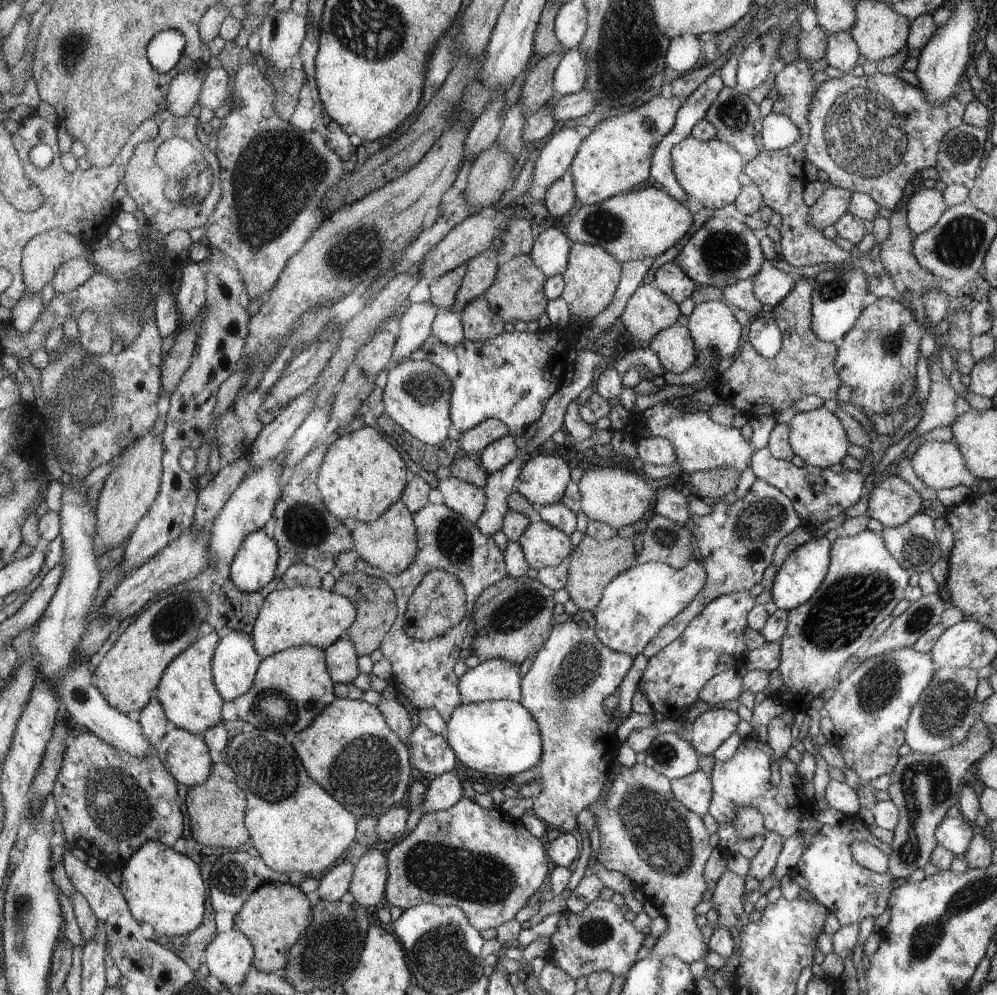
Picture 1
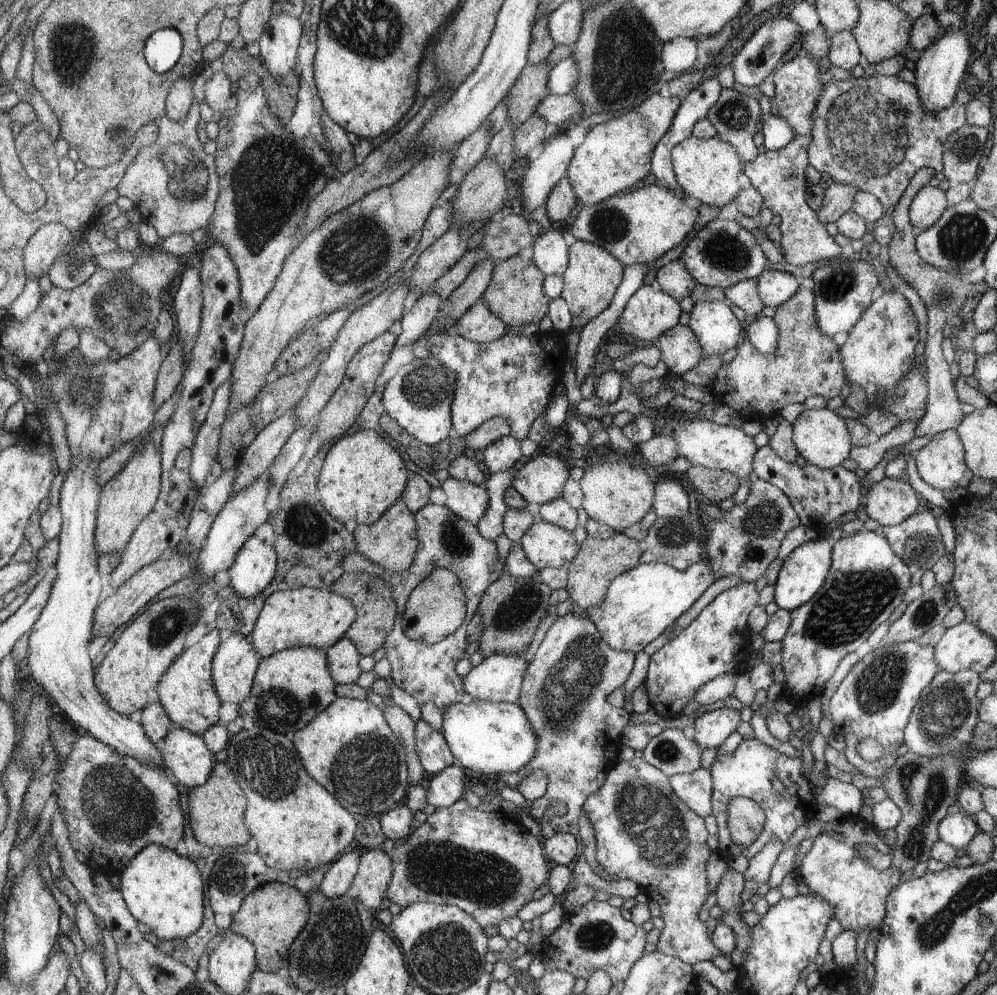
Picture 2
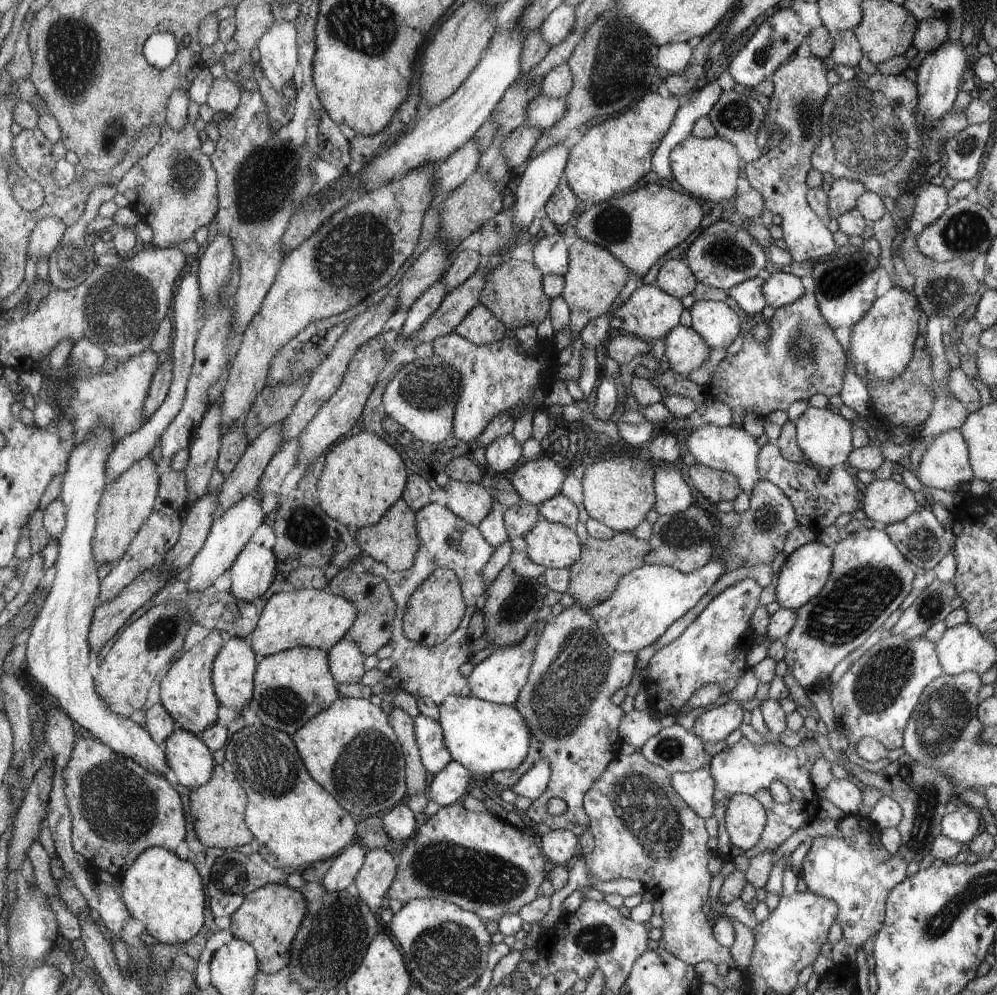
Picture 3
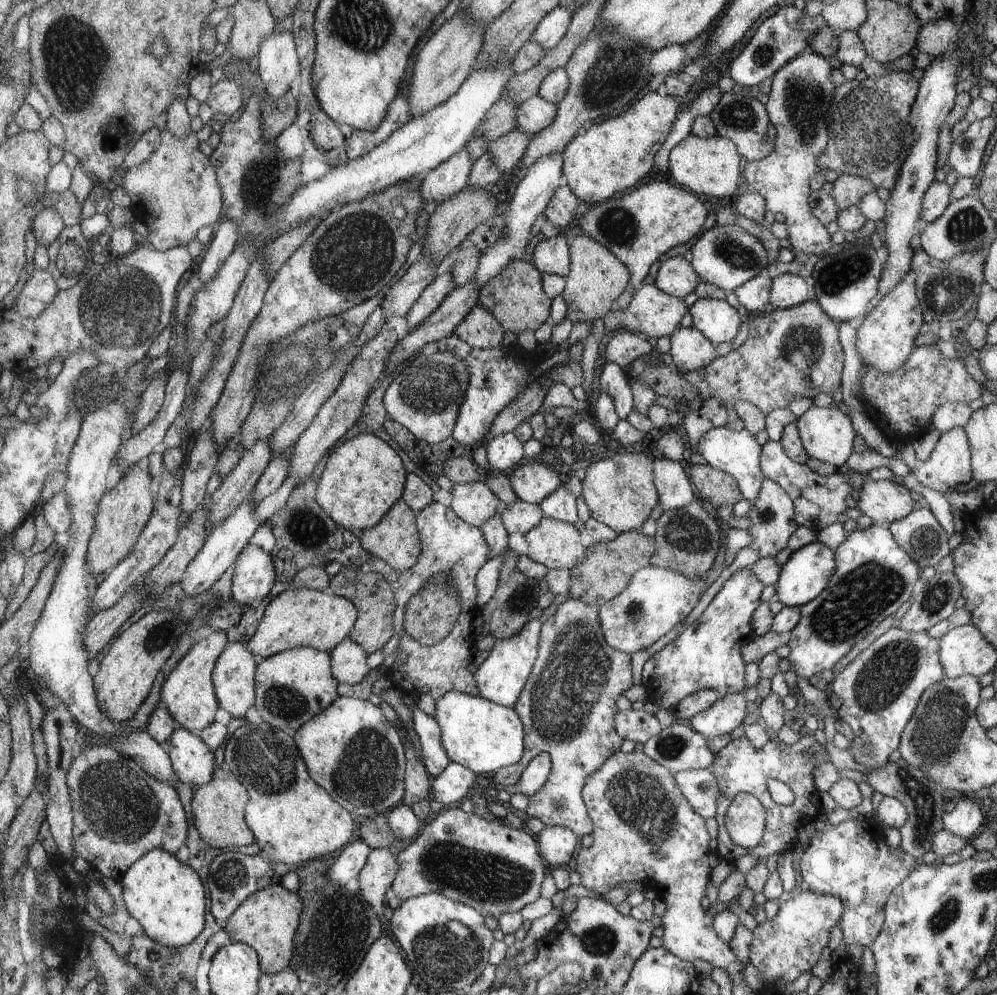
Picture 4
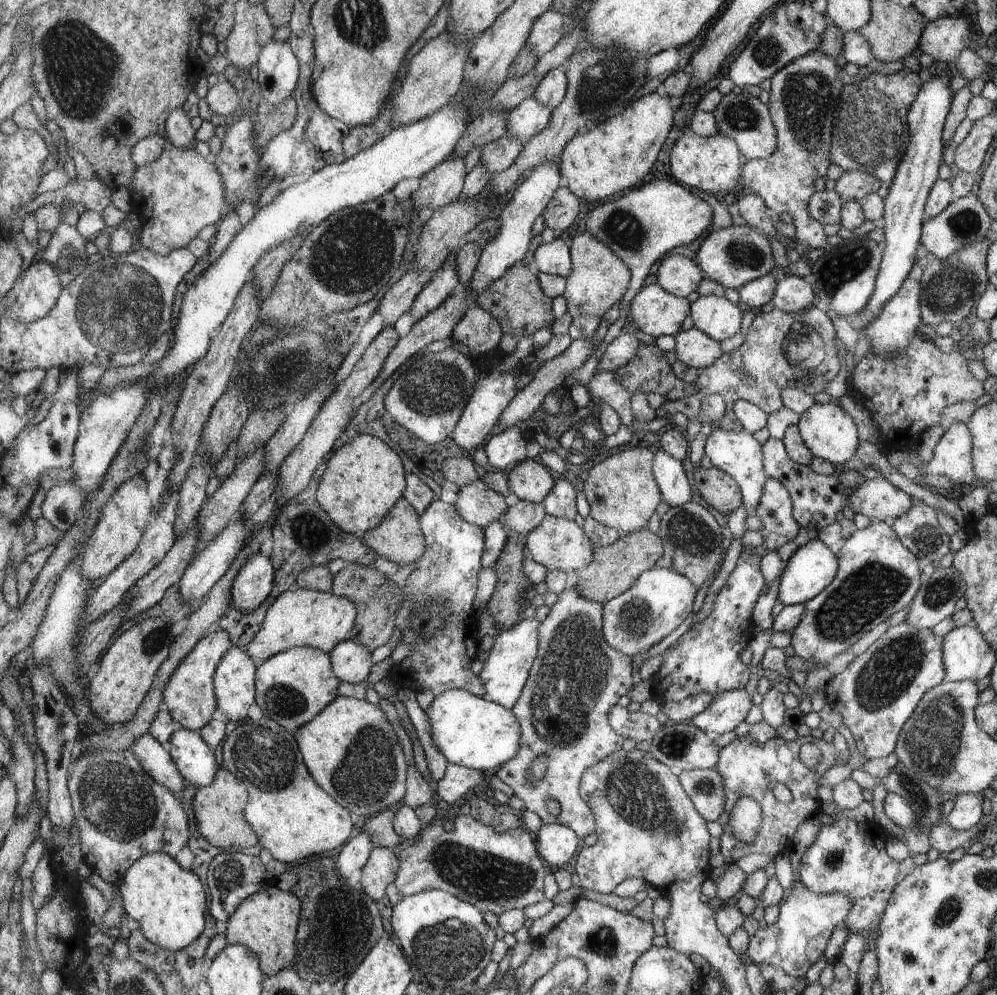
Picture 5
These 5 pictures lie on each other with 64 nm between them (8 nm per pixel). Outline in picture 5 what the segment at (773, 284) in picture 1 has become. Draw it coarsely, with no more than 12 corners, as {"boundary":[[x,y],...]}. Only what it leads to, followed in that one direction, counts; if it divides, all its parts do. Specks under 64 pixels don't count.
{"boundary":[[802,277],[777,284],[772,304],[785,313],[813,306],[815,288]]}

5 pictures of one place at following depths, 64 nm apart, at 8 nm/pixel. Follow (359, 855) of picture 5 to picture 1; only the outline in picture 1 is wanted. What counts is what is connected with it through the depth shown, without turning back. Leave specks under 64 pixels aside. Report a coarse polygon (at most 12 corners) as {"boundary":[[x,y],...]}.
{"boundary":[[336,864],[319,878],[316,895],[338,900],[350,890],[355,865]]}

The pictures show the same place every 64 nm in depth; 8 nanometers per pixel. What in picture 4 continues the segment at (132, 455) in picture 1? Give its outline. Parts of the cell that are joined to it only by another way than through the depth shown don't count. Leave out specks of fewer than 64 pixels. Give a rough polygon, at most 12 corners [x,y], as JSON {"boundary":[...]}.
{"boundary":[[136,463],[100,501],[88,550],[94,576],[131,554],[154,502]]}

